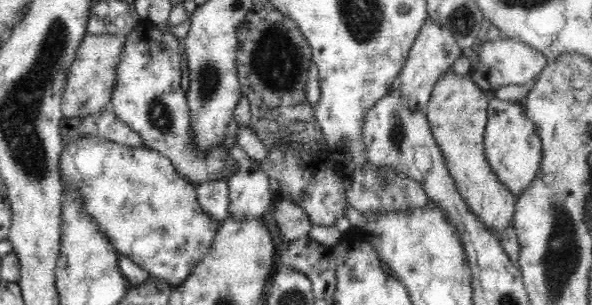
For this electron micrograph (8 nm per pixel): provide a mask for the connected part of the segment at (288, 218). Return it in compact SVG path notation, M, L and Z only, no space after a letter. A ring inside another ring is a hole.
M289 199L275 203L274 218L284 242L307 237L312 225L305 210Z

